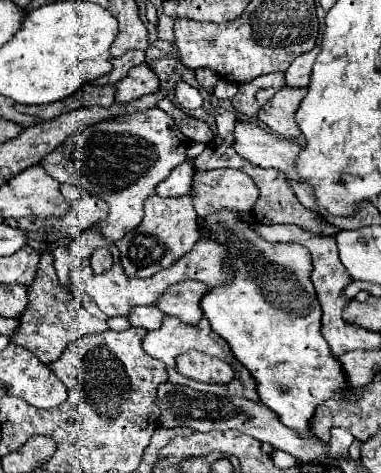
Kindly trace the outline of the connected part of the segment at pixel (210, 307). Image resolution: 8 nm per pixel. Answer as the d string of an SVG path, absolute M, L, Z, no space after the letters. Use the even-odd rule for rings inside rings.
M234 211L208 217L204 227L210 229L210 239L230 249L228 261L236 267L230 285L212 287L204 295L204 315L254 377L260 401L276 411L284 425L309 437L306 423L316 407L328 399L346 397L344 391L350 387L340 361L332 357L320 333L322 311L310 281L310 253L302 245L266 243L254 233L254 225L238 221Z

